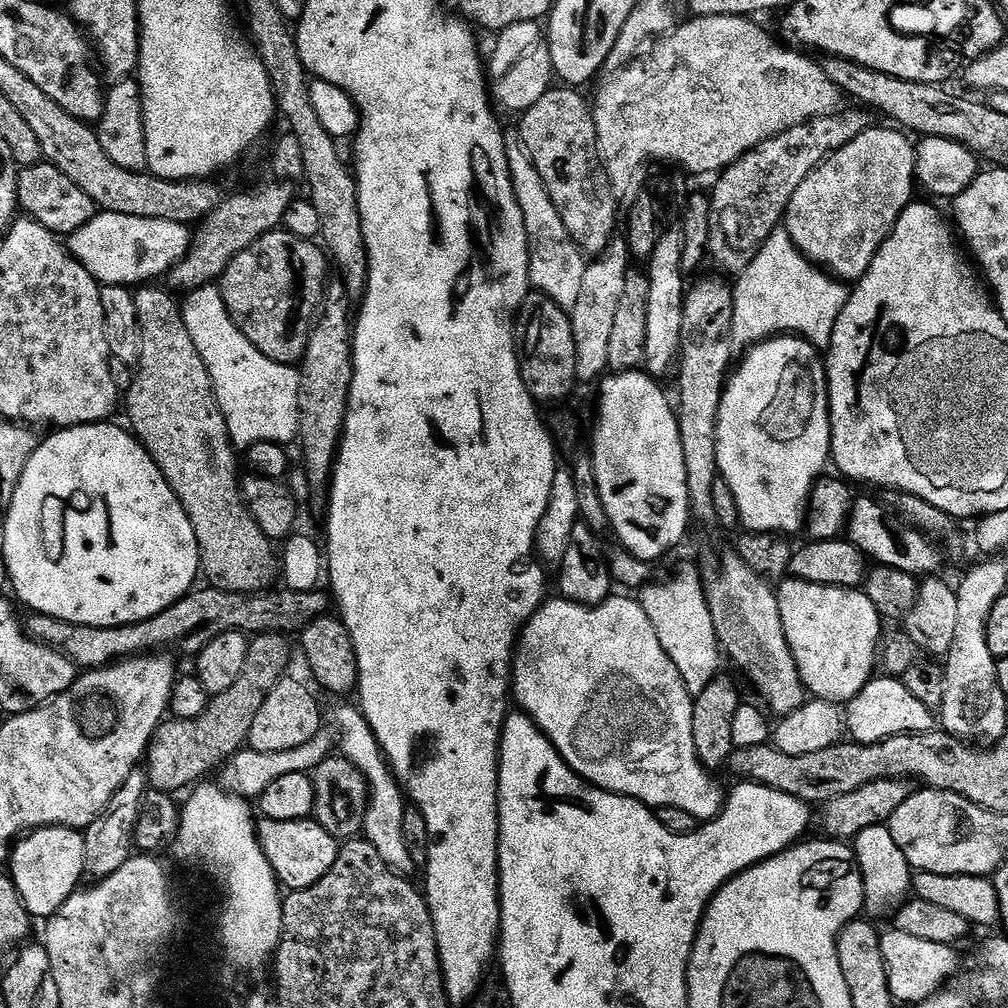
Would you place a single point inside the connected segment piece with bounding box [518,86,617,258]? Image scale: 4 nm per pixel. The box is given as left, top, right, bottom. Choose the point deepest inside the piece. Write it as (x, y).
(559, 132)

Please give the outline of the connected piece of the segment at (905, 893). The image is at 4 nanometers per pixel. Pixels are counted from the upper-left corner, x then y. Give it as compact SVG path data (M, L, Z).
M880 825L860 831L853 839L852 849L859 863L860 873L863 874L865 915L876 922L895 917L909 899L914 875L898 842L894 841L887 825Z

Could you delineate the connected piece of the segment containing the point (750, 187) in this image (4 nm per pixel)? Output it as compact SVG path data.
M837 111L830 116L819 116L762 142L715 177L716 185L713 186L712 192L710 191L712 209L710 210L708 256L722 271L733 272L733 274L744 272L746 266L750 266L750 262L754 262L758 250L762 250L766 238L770 238L770 234L781 227L790 198L794 198L794 190L798 190L798 186L802 186L804 179L819 164L824 163L838 150L842 150L842 146L854 142L854 138L858 138L858 134L862 134L869 128L870 120L868 120L869 113L867 111L844 111Z

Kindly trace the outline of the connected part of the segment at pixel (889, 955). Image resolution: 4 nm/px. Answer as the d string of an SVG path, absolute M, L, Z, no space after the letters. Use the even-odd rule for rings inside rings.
M897 930L885 931L880 937L882 958L886 962L888 981L893 1001L919 1006L924 1000L935 996L945 987L944 984L960 968L960 960L956 957L957 949L951 944L925 942L922 938L914 938L911 934Z

